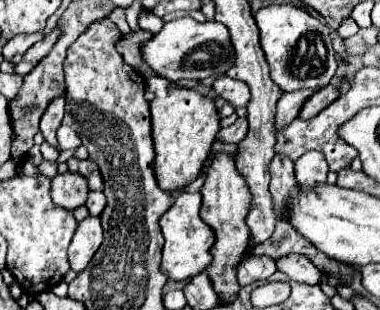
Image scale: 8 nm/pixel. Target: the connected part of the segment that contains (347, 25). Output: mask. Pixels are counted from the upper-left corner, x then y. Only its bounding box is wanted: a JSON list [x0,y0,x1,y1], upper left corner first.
[337,16,359,38]

